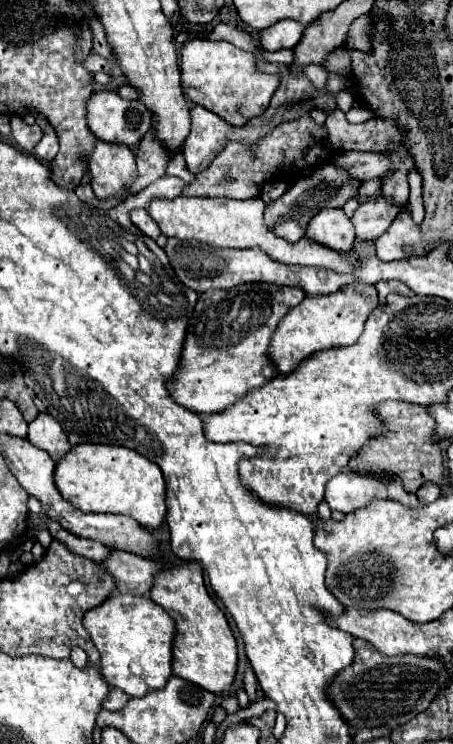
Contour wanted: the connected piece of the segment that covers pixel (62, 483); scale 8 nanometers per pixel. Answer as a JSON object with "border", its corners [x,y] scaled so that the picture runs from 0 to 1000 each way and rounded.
{"border":[[[236,597],[161,599],[121,626],[117,645],[130,664],[166,683],[183,688],[280,691],[325,712],[342,712],[369,688],[364,648],[355,632],[320,613],[272,599]]]}

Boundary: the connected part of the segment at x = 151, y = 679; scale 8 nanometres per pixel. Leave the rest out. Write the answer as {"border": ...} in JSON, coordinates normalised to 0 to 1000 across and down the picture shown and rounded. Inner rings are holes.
{"border":[[[245,801],[223,815],[188,823],[188,847],[223,879],[223,906],[241,922],[267,925],[289,938],[351,927],[377,909],[382,831],[325,801]]]}

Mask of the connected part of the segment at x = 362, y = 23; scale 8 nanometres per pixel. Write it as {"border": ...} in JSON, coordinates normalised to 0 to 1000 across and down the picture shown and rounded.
{"border":[[[801,19],[788,27],[779,27],[775,38],[770,38],[770,48],[757,59],[757,65],[779,65],[779,67],[797,67],[797,70],[819,70],[819,54],[815,54],[815,40],[819,40],[819,22]]]}

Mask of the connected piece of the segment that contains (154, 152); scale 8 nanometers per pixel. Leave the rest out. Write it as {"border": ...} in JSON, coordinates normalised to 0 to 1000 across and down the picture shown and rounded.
{"border":[[[329,175],[325,183],[307,191],[302,210],[298,210],[302,237],[298,237],[298,245],[285,250],[285,255],[294,255],[294,261],[302,261],[316,253],[325,253],[333,245],[364,237],[373,212],[377,210],[364,202],[364,196],[342,185],[342,175]]]}

